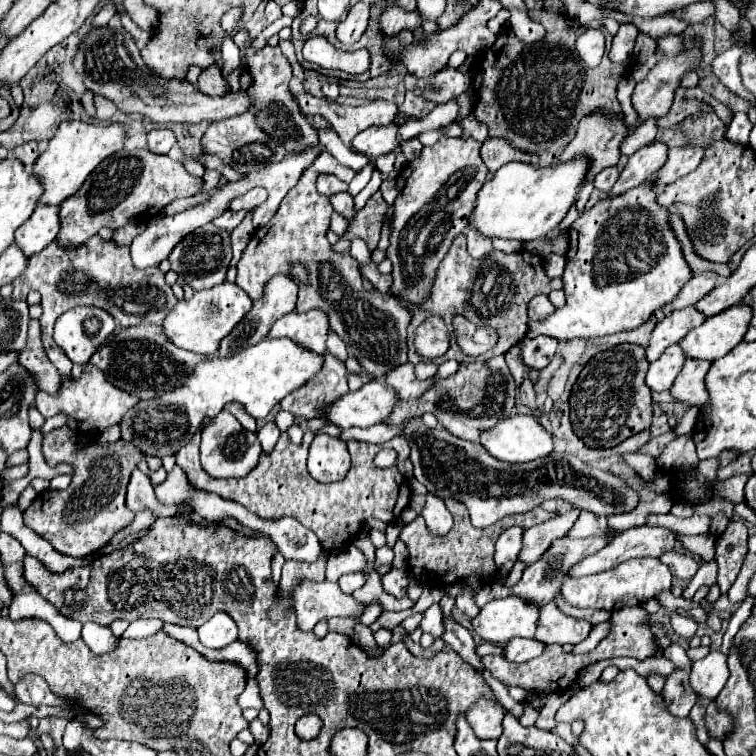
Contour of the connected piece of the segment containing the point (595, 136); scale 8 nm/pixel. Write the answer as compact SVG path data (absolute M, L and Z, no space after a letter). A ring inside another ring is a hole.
M600 112L588 114L574 136L574 140L566 146L558 162L572 160L578 154L588 156L588 178L586 182L592 182L594 176L608 168L616 166L620 160L620 142L626 136L624 122L620 118L608 118Z

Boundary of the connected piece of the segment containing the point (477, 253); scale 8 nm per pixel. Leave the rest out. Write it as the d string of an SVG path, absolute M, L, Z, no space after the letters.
M467 226L466 230L467 250L470 252L472 258L484 258L488 256L494 246L490 240L484 240L482 234L480 234L473 226Z

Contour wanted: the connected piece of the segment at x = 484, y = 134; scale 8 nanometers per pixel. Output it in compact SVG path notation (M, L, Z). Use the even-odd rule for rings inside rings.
M474 114L464 116L464 118L460 120L460 126L462 126L462 130L464 130L464 136L472 136L472 138L478 140L478 142L484 142L484 140L488 138L488 128L486 128L482 122L478 122Z

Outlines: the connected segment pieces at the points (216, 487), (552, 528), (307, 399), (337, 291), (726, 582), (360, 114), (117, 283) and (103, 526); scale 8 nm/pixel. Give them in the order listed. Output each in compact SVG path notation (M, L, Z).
M200 432L194 434L190 444L186 444L184 448L178 450L176 462L180 464L180 468L184 468L184 472L190 478L190 484L194 488L208 490L208 492L214 492L214 494L218 494L226 500L240 502L244 508L258 514L260 518L278 520L278 518L284 518L284 516L292 516L302 526L312 528L316 532L322 548L328 550L328 552L336 552L340 548L340 542L342 542L342 546L352 544L360 526L368 518L380 518L386 524L390 524L408 506L410 488L408 488L408 482L404 480L404 476L398 472L398 468L396 466L378 468L374 464L374 458L380 452L380 448L392 448L392 450L396 450L398 460L406 460L408 454L410 454L410 446L408 446L404 436L394 436L384 446L382 444L356 442L356 440L347 442L348 451L352 454L352 468L350 468L348 476L344 480L336 482L336 484L320 484L308 474L308 470L306 470L306 450L308 450L312 438L314 438L314 434L306 432L304 444L296 446L288 440L286 434L282 434L274 452L262 454L258 466L244 478L216 480L216 478L210 478L202 470L200 456L198 456Z
M570 508L562 514L558 514L556 518L550 518L548 522L528 528L524 532L524 548L520 552L520 560L522 562L536 562L548 550L548 546L552 546L554 540L566 536L566 532L576 522L578 514L580 514L580 510Z
M326 352L320 374L316 374L316 378L288 394L280 402L280 408L294 416L304 416L310 420L318 414L318 406L330 404L346 392L348 392L346 366L334 354Z
M322 152L320 158L316 158L314 164L302 174L298 184L284 196L272 220L254 232L250 244L238 260L236 284L252 300L256 300L262 296L262 288L274 274L290 276L290 260L302 262L308 268L310 284L300 284L296 310L326 310L330 328L334 328L334 332L354 350L354 358L360 362L360 366L370 376L382 378L388 370L408 362L406 328L410 314L400 302L394 300L394 296L364 290L358 262L348 254L332 252L332 246L326 240L326 230L332 214L330 202L326 196L320 196L316 192L316 178L320 174L336 174L343 182L349 183L356 172L340 164L330 152Z
M732 520L728 528L716 538L716 564L718 564L717 584L722 594L727 594L728 590L736 580L744 556L748 552L746 546L748 540L748 530L744 522Z
M292 78L292 80L290 80L290 88L292 88L294 98L296 98L298 106L300 106L300 112L302 112L306 118L314 118L316 114L320 114L320 116L322 116L324 120L328 120L328 124L338 132L338 136L344 140L346 146L350 146L352 138L354 138L358 132L362 132L362 130L366 130L368 126L374 126L374 124L378 124L378 126L382 126L382 124L392 124L394 118L396 118L396 114L398 114L398 106L396 106L394 102L386 102L386 100L374 100L374 102L368 102L368 104L362 104L362 106L346 106L346 104L338 104L338 102L334 102L334 100L314 98L314 96L310 96L308 92L304 92L302 82L300 82L298 78Z
M92 236L82 248L60 248L54 240L44 250L34 254L28 260L24 274L16 278L12 298L26 300L26 294L32 291L38 291L41 295L42 315L39 321L46 356L64 378L70 378L72 362L68 362L68 356L52 340L54 322L62 312L74 306L100 306L102 310L108 310L108 314L112 314L122 328L140 322L160 326L168 310L172 310L178 302L160 268L134 268L126 246L118 248L114 242L102 242L98 236Z
M64 426L52 430L42 440L42 452L51 467L60 462L74 466L74 476L66 490L42 492L24 512L24 524L46 538L56 552L86 558L104 548L116 532L132 524L134 514L124 504L126 484L136 462L144 458L134 444L118 440L114 444L90 444L84 450L76 450L76 434Z

